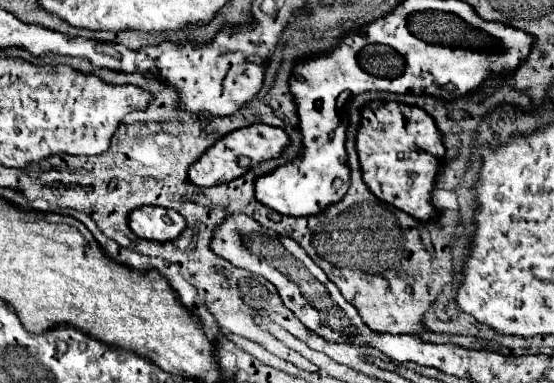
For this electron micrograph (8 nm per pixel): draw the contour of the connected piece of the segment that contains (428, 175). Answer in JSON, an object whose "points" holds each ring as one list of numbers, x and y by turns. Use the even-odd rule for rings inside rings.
{"points":[[368,102,362,106,360,114,362,120,356,132,356,152,366,186,376,194,376,198,404,210,416,220,434,220,438,210,432,206,430,196,440,158,444,156,442,134,434,120,422,108,402,108,398,102],[398,118,408,120,406,126,402,122,402,130,398,130]]}

